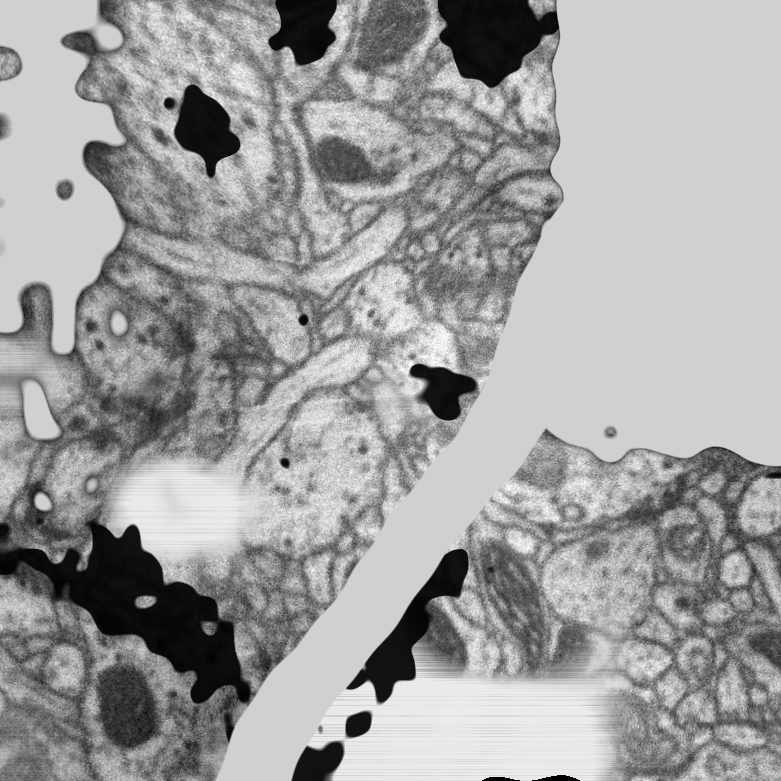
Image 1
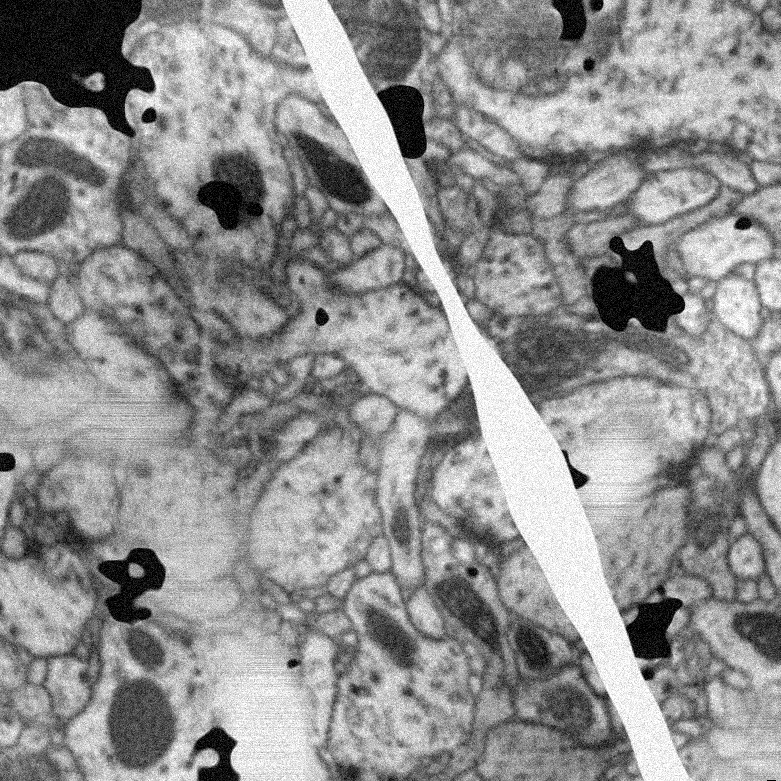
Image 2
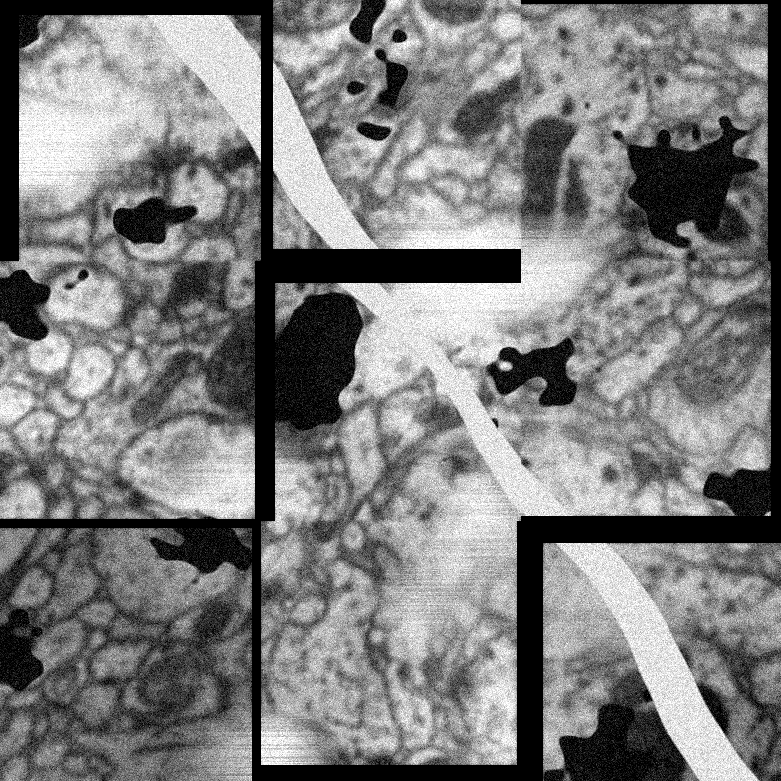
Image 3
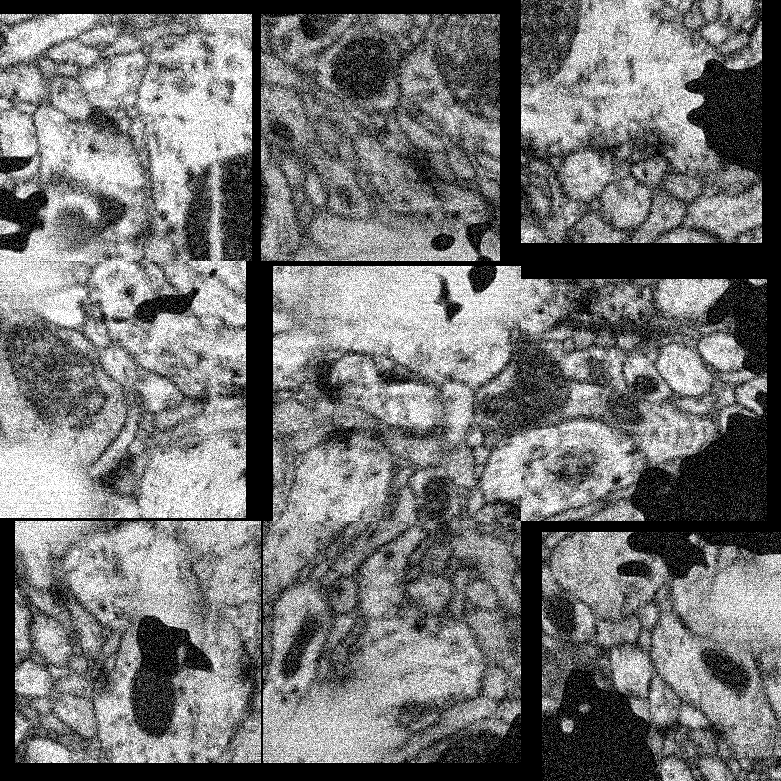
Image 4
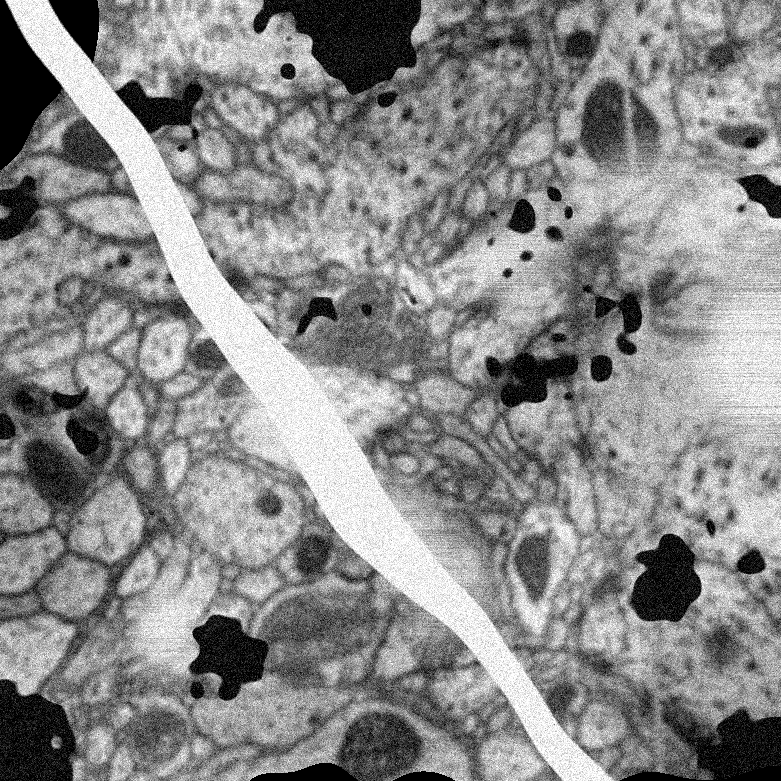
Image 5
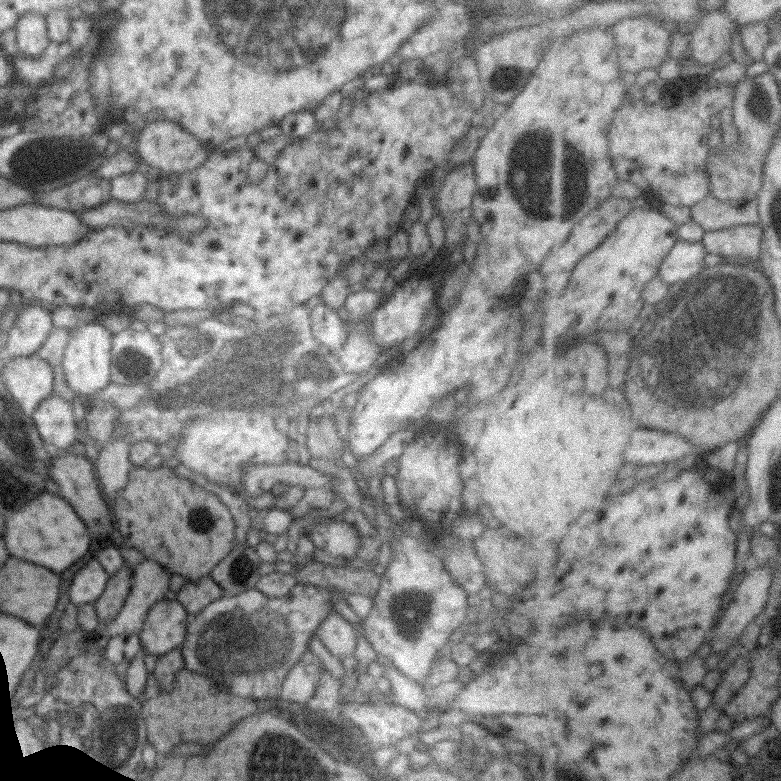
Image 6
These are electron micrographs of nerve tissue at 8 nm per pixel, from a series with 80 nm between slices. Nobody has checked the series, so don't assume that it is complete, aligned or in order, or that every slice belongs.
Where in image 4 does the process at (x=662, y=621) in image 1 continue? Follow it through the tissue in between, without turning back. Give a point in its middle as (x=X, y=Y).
(x=608, y=634)

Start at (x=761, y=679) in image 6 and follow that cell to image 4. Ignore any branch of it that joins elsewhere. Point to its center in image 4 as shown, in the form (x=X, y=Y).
(x=80, y=716)

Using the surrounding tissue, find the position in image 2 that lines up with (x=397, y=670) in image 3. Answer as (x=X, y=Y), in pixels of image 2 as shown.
(x=330, y=671)

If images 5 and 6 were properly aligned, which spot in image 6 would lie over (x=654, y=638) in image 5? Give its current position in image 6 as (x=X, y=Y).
(x=552, y=699)

